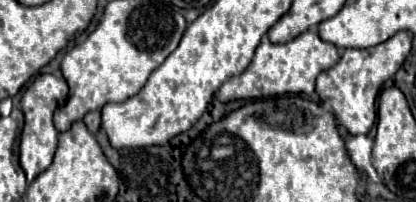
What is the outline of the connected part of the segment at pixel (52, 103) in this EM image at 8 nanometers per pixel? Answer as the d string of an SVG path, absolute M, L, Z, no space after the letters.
M38 75L36 81L22 95L22 113L26 123L20 135L20 167L24 169L28 183L32 183L52 163L58 145L58 131L52 123L52 115L66 101L66 97L68 97L68 85L62 77L56 75Z

